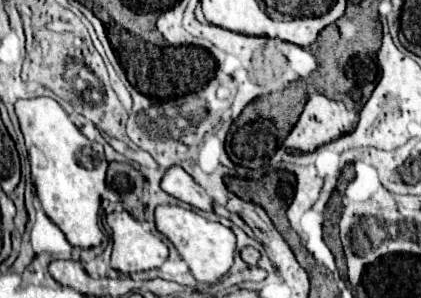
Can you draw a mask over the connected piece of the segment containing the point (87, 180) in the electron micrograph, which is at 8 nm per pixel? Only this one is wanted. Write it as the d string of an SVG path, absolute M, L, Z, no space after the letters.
M50 97L18 99L16 115L26 139L32 181L46 215L64 231L68 243L76 247L96 247L105 239L98 225L101 206L100 184L105 184L108 161L100 143L88 141L68 119L68 113Z

